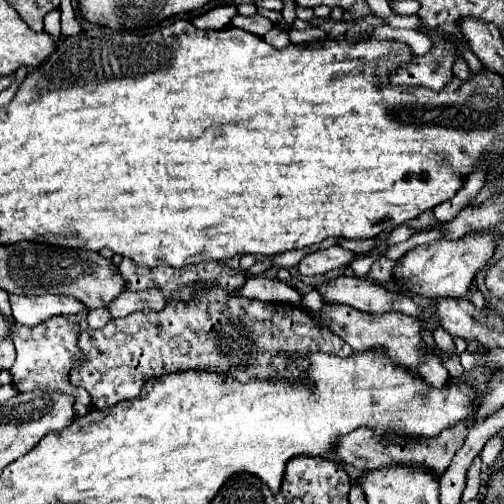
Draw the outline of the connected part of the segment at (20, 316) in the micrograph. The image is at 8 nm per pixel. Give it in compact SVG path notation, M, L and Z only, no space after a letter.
M10 294L10 304L12 304L12 318L24 326L40 324L44 322L44 318L73 315L84 310L80 302L68 296L52 296L52 294L44 294L44 296Z

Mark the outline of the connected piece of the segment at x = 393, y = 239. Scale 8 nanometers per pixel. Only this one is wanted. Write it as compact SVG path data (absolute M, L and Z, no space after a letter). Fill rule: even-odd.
M396 226L396 228L390 230L390 234L386 236L386 244L388 244L388 246L394 246L394 244L400 244L400 242L406 242L406 240L412 238L416 232L420 232L420 230L412 228L412 226Z

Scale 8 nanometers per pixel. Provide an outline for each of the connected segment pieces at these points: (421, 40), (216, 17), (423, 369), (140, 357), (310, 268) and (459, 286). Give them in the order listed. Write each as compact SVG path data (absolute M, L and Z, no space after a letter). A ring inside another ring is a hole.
M388 24L384 26L378 26L374 28L374 32L370 34L370 38L394 38L394 40L400 40L400 42L406 42L416 56L424 56L430 52L430 48L434 46L434 42L418 32L418 30L406 30L406 28L390 28Z
M224 4L224 6L218 6L198 18L192 20L192 24L200 30L222 30L230 24L230 20L236 16L236 6L234 4Z
M430 358L428 364L420 364L416 372L422 374L432 386L444 386L448 380L448 370L440 364L438 358Z
M124 258L118 270L128 282L128 290L148 290L154 286L160 288L164 296L176 296L176 288L192 280L220 280L220 288L202 296L196 304L168 304L168 308L160 312L134 312L124 320L108 322L102 330L84 332L78 344L88 354L88 360L70 372L70 384L88 390L92 406L98 410L108 410L122 400L136 398L144 382L168 372L190 368L232 372L240 382L248 382L252 376L304 376L300 374L300 362L310 350L338 356L352 354L352 348L348 348L340 336L328 332L328 328L316 328L312 316L298 306L248 300L242 296L232 298L232 290L240 288L246 276L230 266L204 262L180 270L168 266L146 268ZM280 350L290 352L294 362L278 356Z
M330 246L326 250L318 250L314 254L308 254L298 262L298 272L304 276L324 274L330 270L338 270L342 266L348 266L356 258L354 252L344 250L340 246Z
M474 232L466 234L460 240L434 240L428 244L422 244L413 248L398 260L398 266L394 270L394 280L420 296L426 298L438 298L438 296L466 296L470 284L474 282L474 276L486 266L486 262L492 258L496 242L500 234L498 232Z

